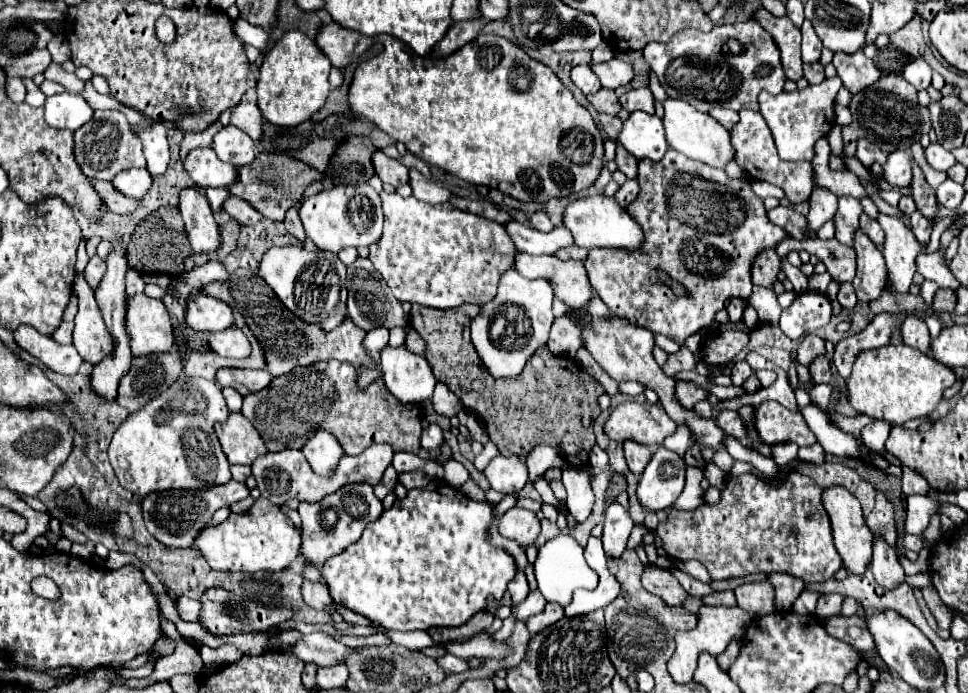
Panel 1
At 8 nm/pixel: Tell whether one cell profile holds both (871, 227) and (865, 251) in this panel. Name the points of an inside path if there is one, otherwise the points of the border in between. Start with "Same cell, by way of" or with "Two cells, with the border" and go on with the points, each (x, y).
Two cells, with the border (860, 228), (869, 237), (869, 240), (872, 240), (873, 244), (876, 244), (876, 247), (881, 248)

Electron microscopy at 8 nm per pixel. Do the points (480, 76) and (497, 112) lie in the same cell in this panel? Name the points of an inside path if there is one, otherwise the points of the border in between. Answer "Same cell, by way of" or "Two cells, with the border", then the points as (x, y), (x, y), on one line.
Same cell, by way of (485, 90), (499, 106)

